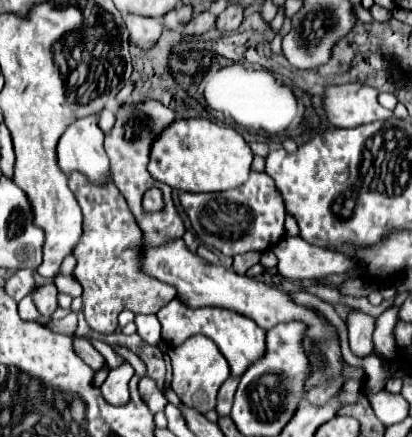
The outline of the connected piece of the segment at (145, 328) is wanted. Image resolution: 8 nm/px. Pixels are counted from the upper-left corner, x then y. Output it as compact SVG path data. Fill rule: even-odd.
M137 314L135 316L135 324L137 324L137 334L149 342L149 344L159 344L161 342L161 324L157 320L157 316L147 316L147 314Z

